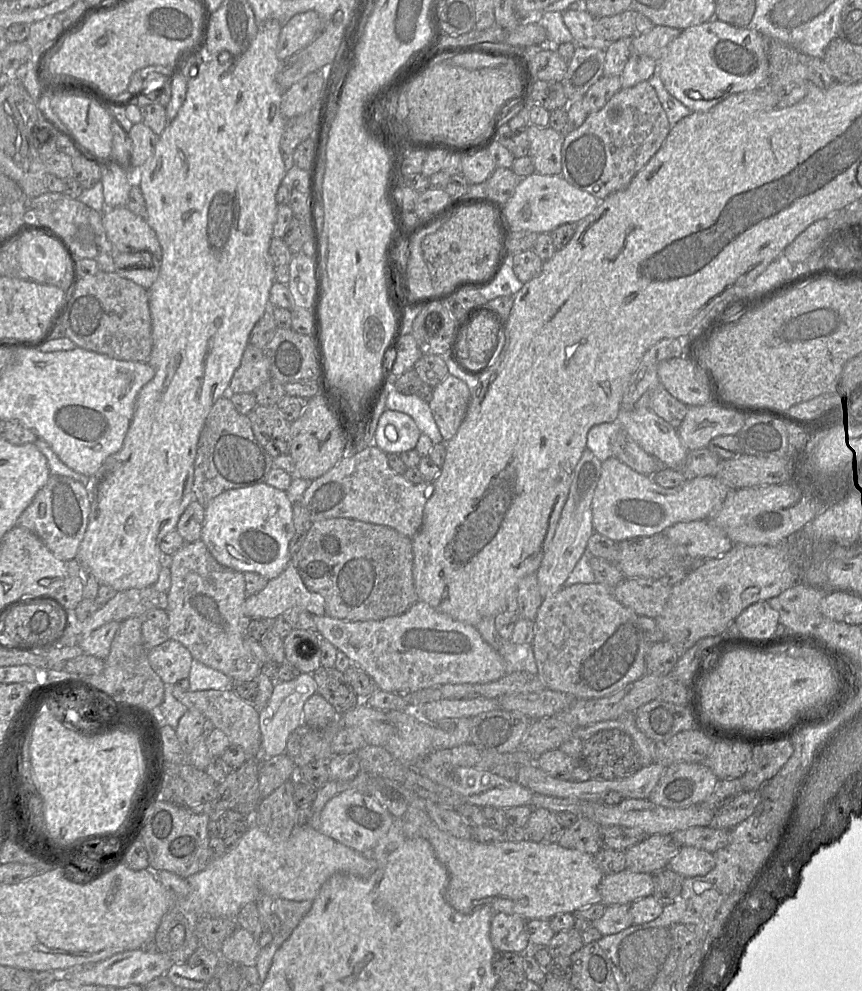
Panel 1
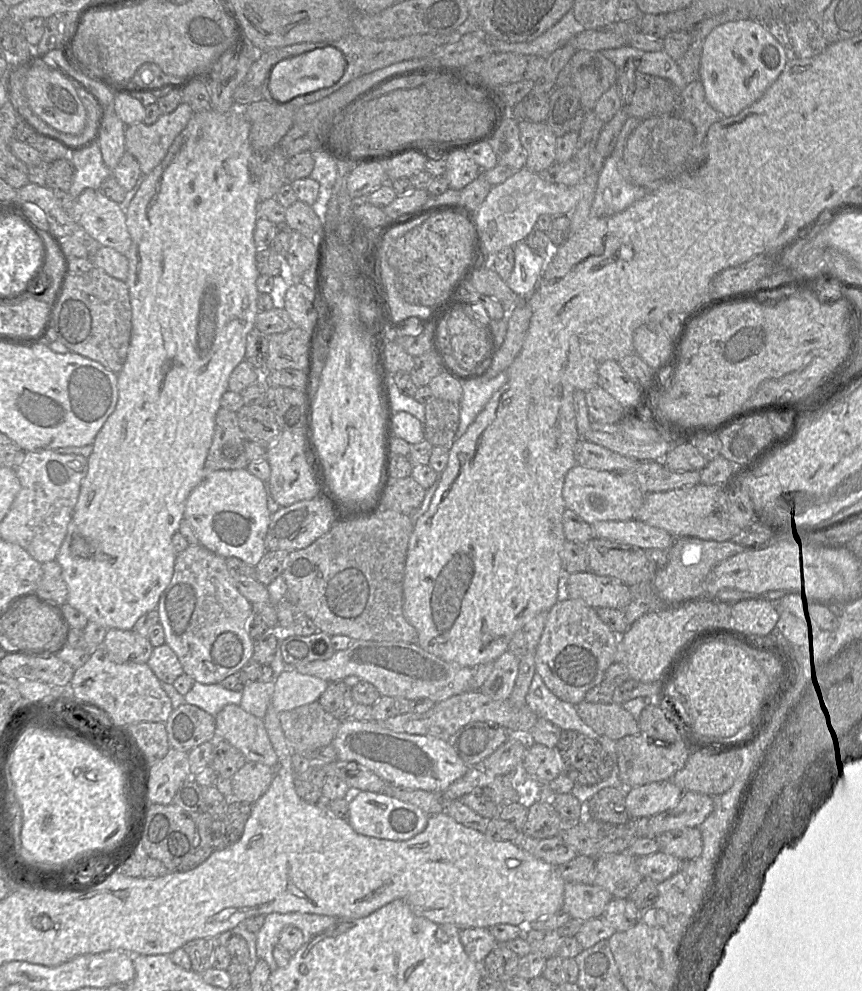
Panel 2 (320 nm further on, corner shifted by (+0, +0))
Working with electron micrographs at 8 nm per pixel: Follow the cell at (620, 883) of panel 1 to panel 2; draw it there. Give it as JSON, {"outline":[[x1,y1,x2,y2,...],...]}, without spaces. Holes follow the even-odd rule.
{"outline":[[566,882,563,909,572,918,587,921,602,917,612,895,594,883]]}

